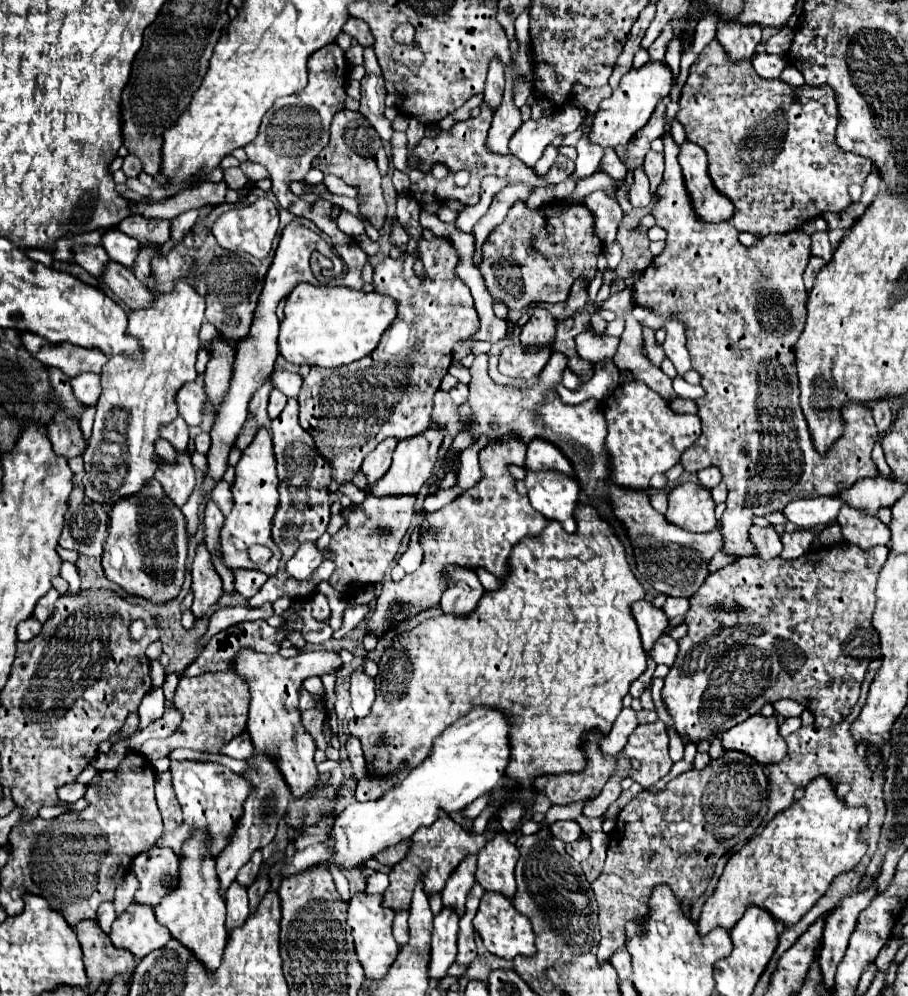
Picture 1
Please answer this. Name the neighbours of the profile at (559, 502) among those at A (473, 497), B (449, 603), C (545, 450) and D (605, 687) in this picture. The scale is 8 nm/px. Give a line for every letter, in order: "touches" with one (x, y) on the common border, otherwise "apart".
A: touches (536, 509)
B: apart
C: touches (551, 469)
D: touches (574, 521)

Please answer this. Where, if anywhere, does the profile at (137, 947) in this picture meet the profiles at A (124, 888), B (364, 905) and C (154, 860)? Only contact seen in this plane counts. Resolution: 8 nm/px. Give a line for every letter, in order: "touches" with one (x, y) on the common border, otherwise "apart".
A: touches (125, 911)
B: apart
C: touches (143, 903)

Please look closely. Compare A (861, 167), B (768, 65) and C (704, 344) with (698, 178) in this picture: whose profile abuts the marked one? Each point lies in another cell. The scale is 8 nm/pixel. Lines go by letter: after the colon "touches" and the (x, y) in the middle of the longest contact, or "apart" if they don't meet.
A: touches (710, 177)
B: apart
C: touches (690, 198)

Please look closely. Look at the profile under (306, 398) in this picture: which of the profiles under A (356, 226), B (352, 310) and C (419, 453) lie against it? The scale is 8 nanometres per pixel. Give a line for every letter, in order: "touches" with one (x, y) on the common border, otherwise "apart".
A: apart
B: touches (340, 366)
C: touches (415, 435)

